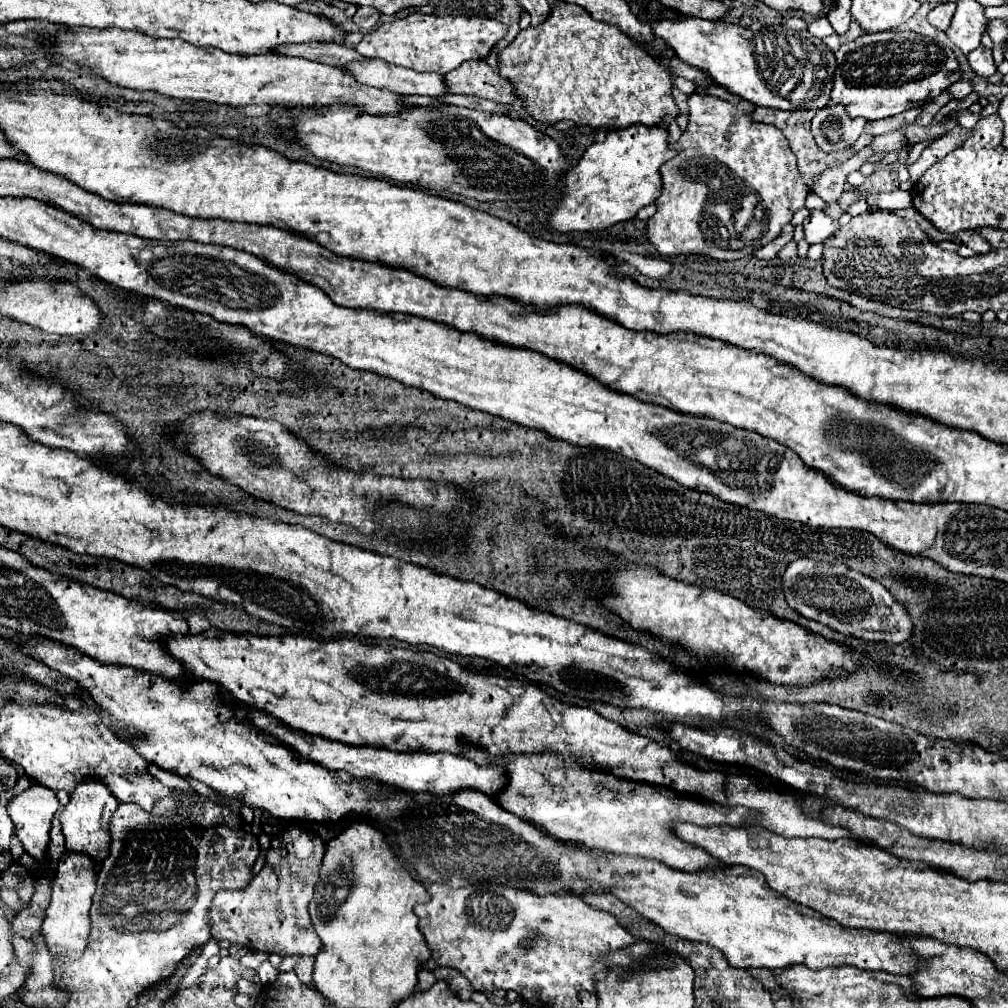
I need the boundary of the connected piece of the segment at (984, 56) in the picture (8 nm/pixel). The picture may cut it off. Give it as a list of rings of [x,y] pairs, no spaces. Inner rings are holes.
[[[978,47],[974,49],[970,55],[968,55],[968,63],[972,67],[972,71],[982,77],[982,79],[988,79],[996,73],[996,65],[994,65],[994,59],[992,59],[992,51],[984,49],[984,47]]]

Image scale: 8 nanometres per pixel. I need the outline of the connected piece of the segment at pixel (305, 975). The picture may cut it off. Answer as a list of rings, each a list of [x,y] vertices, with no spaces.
[[[300,957],[298,963],[294,965],[296,975],[300,977],[302,983],[312,983],[312,969],[314,969],[314,957]]]

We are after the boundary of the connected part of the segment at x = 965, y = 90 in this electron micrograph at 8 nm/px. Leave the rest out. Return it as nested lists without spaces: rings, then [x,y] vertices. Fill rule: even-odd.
[[[956,81],[950,85],[950,93],[952,93],[952,99],[964,99],[972,93],[972,85],[968,81]]]

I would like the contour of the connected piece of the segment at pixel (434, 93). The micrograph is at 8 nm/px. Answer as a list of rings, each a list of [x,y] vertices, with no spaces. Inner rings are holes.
[[[360,59],[340,69],[350,73],[354,79],[360,79],[360,83],[364,85],[388,89],[400,95],[416,93],[416,95],[438,97],[448,93],[442,75],[416,73],[412,69],[404,69],[398,65],[388,65],[386,61],[380,61],[380,59]]]

